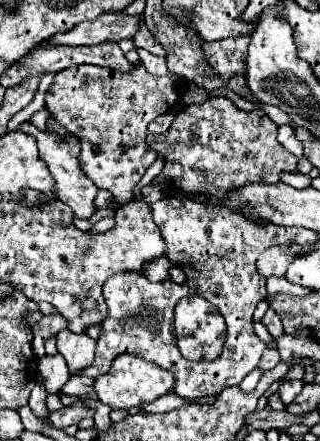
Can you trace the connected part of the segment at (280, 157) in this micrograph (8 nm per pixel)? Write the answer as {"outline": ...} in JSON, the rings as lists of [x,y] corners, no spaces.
{"outline":[[[213,96],[203,104],[191,104],[183,108],[171,128],[163,134],[147,134],[147,144],[165,158],[165,168],[161,176],[153,180],[153,184],[161,184],[163,180],[171,180],[179,198],[197,198],[199,202],[215,202],[219,190],[237,188],[239,184],[247,184],[247,180],[259,180],[267,184],[277,184],[281,170],[297,172],[297,156],[287,152],[277,142],[277,124],[269,120],[263,110],[245,112],[237,108],[227,96]]]}

